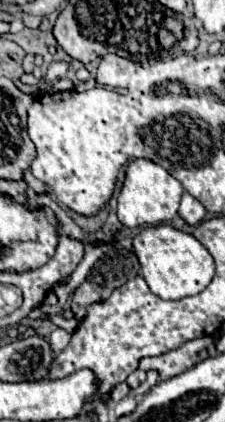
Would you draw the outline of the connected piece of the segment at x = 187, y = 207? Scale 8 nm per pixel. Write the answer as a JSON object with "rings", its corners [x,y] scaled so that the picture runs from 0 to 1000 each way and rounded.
{"rings":[[[844,457],[809,462],[809,481],[800,481],[800,500],[791,505],[844,533],[871,533],[871,528],[889,528],[916,514],[907,486],[871,467],[853,467]]]}

